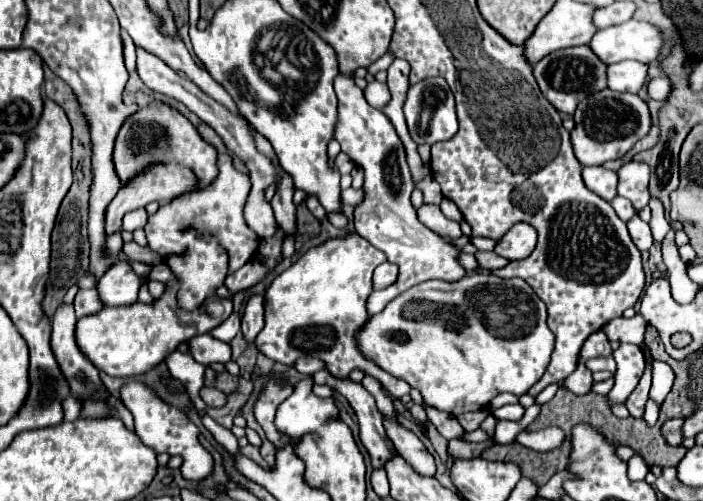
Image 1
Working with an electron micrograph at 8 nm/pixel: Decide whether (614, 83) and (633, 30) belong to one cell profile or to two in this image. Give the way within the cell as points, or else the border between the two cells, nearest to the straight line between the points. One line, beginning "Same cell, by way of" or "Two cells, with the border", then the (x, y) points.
Two cells, with the border (607, 66), (610, 66), (614, 63), (619, 63), (624, 59), (641, 61), (642, 63), (649, 64), (651, 66)

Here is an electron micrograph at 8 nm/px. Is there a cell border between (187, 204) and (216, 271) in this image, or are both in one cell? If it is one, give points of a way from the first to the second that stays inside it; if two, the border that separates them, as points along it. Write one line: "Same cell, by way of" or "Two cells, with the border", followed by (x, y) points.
Two cells, with the border (198, 236), (206, 236), (213, 238), (213, 240), (217, 242), (217, 246), (220, 246), (223, 250), (225, 250), (225, 254), (228, 254), (227, 274)

